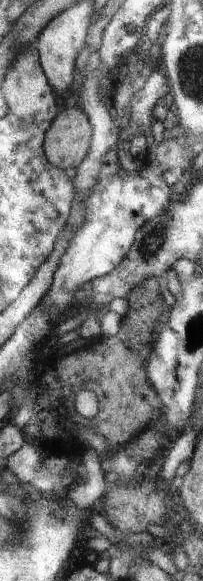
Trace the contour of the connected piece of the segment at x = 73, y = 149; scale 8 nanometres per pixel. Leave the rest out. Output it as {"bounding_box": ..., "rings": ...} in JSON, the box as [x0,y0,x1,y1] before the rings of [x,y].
{"bounding_box":[45,105,92,169],"rings":[[[80,105],[60,112],[47,134],[45,149],[50,162],[63,169],[78,169],[91,148],[92,122],[87,111]]]}

